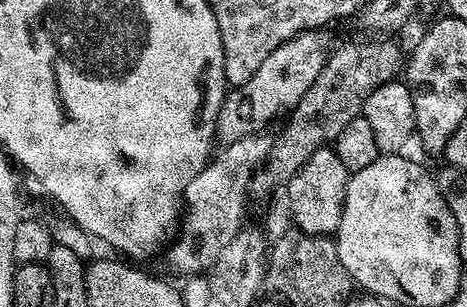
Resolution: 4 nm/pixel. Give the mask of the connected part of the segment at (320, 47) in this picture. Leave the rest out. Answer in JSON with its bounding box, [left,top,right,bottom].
[217,29,332,144]

